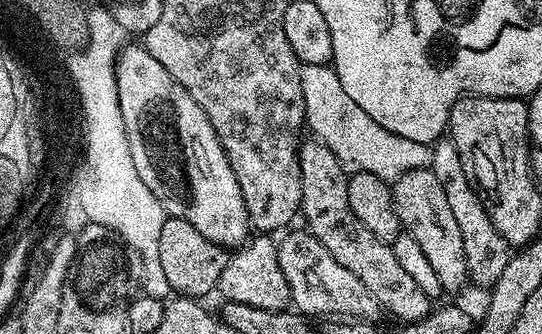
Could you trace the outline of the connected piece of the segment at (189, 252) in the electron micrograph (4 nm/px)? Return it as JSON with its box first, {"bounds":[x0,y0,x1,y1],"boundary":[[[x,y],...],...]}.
{"bounds":[158,216,230,298],"boundary":[[[168,216],[159,235],[158,257],[162,264],[166,282],[173,293],[181,297],[203,298],[207,292],[215,293],[222,272],[230,257],[229,249],[220,244],[210,242],[210,238],[202,238],[190,222],[177,216]]]}

